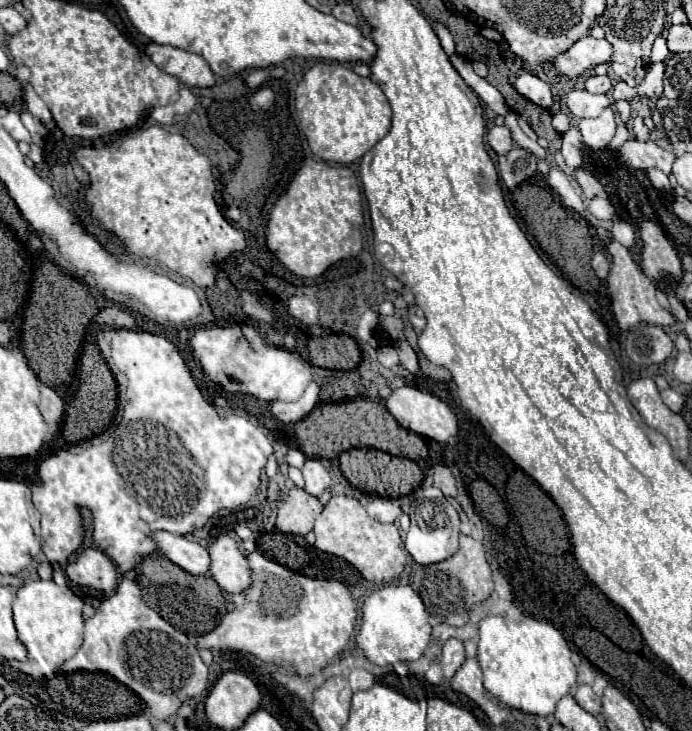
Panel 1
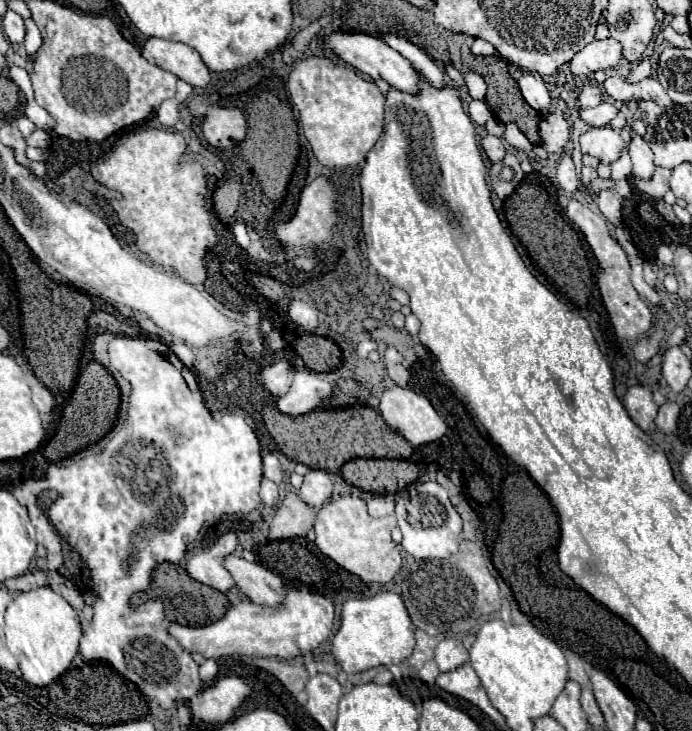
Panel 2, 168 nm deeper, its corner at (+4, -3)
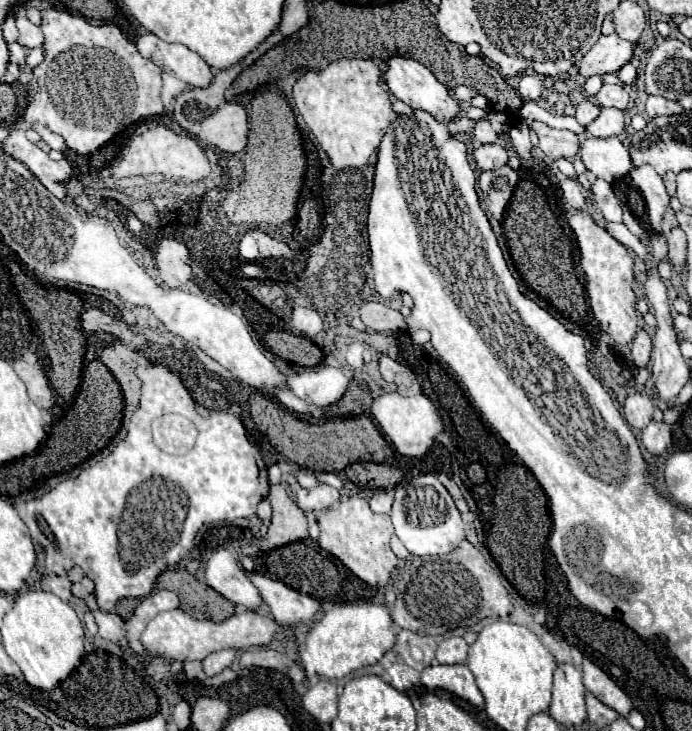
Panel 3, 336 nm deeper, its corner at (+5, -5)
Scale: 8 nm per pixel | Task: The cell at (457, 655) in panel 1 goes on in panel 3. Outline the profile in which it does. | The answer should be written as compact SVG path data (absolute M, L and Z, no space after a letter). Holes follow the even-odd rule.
M451 636L451 638L445 638L439 646L437 646L437 662L439 664L465 664L467 660L467 642L459 636Z

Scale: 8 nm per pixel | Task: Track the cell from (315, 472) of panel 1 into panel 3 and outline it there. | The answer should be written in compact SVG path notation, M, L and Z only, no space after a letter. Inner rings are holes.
M317 486L317 488L299 488L297 490L297 506L301 510L325 510L329 506L333 506L337 500L339 500L339 490L337 488L331 488L331 486Z

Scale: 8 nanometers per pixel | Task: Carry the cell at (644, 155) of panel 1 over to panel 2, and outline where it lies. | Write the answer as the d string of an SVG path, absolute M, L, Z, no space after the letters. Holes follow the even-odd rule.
M656 167L650 181L635 178L635 185L648 196L660 200L669 189L669 179L671 171L662 167Z

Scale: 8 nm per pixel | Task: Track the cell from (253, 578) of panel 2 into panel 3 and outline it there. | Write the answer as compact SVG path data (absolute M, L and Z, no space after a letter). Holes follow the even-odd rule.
M249 570L243 572L251 580L251 584L259 590L263 602L267 604L269 612L279 624L297 626L301 622L313 620L313 616L319 612L319 600L285 586L281 580L273 580L259 572Z

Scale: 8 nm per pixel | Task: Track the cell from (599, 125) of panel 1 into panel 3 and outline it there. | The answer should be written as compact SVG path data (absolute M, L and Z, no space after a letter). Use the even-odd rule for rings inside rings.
M615 136L613 138L587 138L581 144L579 154L587 170L593 172L597 178L607 180L609 184L617 182L633 166L627 146Z

